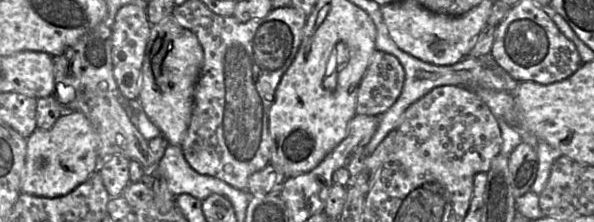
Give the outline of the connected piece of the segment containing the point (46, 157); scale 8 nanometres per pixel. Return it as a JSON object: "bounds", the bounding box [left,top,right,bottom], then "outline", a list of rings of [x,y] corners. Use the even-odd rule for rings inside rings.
{"bounds":[22,112,98,198],"outline":[[[81,112],[64,113],[49,130],[37,128],[27,139],[22,193],[47,198],[69,194],[98,170],[98,148],[98,134]]]}

